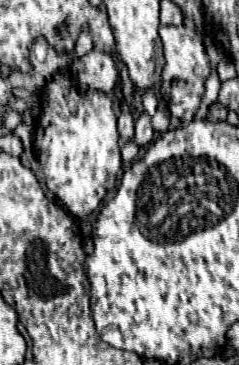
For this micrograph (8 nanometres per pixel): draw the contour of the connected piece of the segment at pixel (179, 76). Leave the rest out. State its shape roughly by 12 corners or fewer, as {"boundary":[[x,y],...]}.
{"boundary":[[161,26],[161,92],[191,122],[209,78],[193,26]]}

